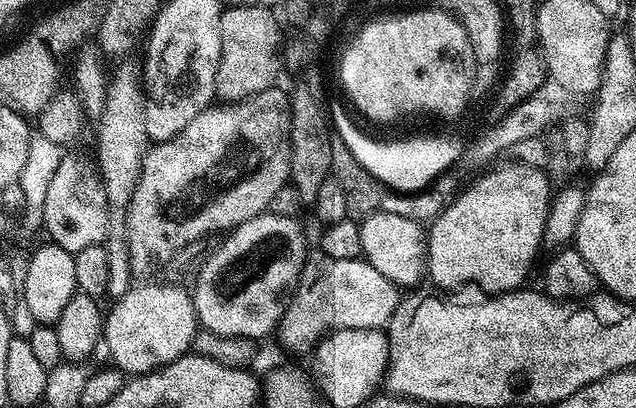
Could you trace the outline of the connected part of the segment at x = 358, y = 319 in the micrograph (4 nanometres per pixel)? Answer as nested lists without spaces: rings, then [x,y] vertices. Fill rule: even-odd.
[[[310,255],[275,332],[281,335],[281,344],[287,351],[309,354],[330,332],[344,328],[384,329],[395,314],[398,299],[397,285],[383,278],[364,258],[348,260]]]

